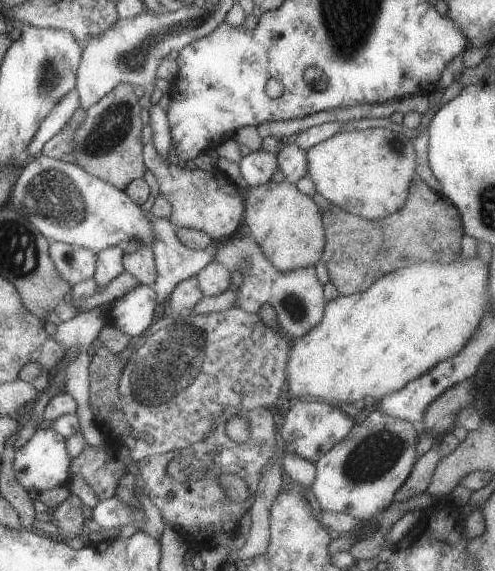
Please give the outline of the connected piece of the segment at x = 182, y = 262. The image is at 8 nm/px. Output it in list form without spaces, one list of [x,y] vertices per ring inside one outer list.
[[[156,215],[149,216],[148,221],[152,225],[152,240],[150,241],[150,247],[153,251],[153,260],[155,263],[156,277],[154,283],[151,285],[156,295],[157,311],[156,316],[165,312],[165,304],[167,298],[170,295],[170,291],[184,279],[196,275],[202,267],[207,263],[210,263],[212,257],[214,257],[214,247],[216,247],[217,241],[212,240],[212,243],[208,243],[206,249],[191,250],[186,247],[175,234],[175,225],[169,218],[156,217]]]

